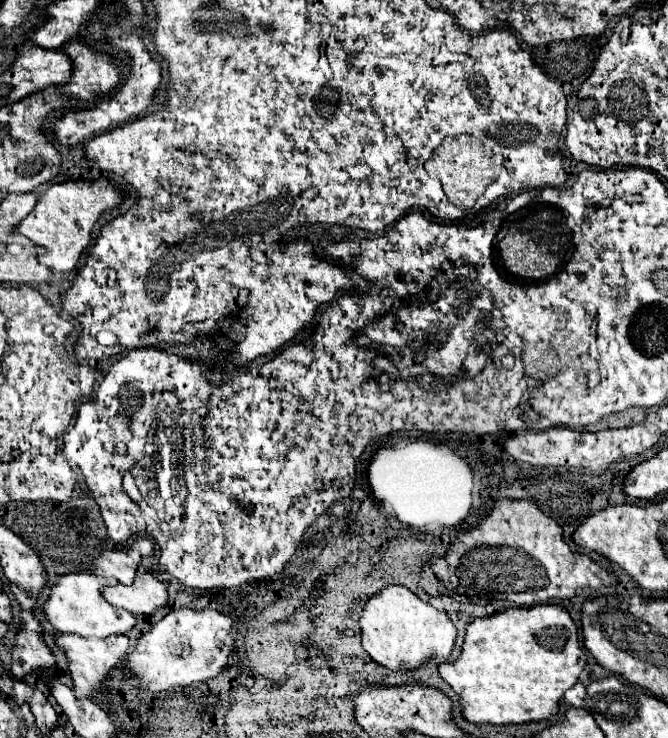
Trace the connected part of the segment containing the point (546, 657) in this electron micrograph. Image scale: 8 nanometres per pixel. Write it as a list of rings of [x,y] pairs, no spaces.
[[[539,604],[539,606],[533,606],[533,608],[507,608],[503,612],[495,612],[495,614],[487,616],[487,618],[473,620],[467,626],[467,634],[465,634],[465,642],[463,642],[463,648],[461,648],[461,656],[457,660],[453,660],[453,662],[441,662],[437,668],[439,668],[439,676],[461,698],[461,716],[467,722],[533,722],[533,720],[549,718],[549,716],[553,716],[557,712],[559,700],[565,694],[565,690],[569,690],[579,680],[579,674],[585,668],[585,660],[587,660],[585,652],[583,652],[583,648],[579,644],[579,630],[573,624],[569,612],[563,606],[559,606],[559,604]]]

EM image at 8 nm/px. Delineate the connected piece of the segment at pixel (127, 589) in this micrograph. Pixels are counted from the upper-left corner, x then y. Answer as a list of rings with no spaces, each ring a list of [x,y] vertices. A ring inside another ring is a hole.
[[[137,572],[133,584],[105,588],[105,600],[131,614],[153,614],[167,604],[167,588],[149,572]]]

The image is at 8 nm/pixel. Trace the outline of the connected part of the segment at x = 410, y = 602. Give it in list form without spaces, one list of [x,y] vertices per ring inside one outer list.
[[[389,584],[365,602],[359,616],[359,626],[365,652],[389,670],[415,670],[431,656],[451,654],[457,636],[457,630],[445,612],[423,602],[405,586],[395,584]]]

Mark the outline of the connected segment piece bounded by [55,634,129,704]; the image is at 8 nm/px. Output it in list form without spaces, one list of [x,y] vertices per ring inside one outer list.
[[[55,634],[55,646],[59,648],[61,654],[67,656],[69,660],[69,674],[73,678],[73,690],[77,696],[87,696],[95,704],[107,704],[107,696],[101,694],[99,684],[109,676],[109,672],[127,656],[129,650],[129,640],[127,636],[109,636],[107,640],[87,640],[75,634]]]

